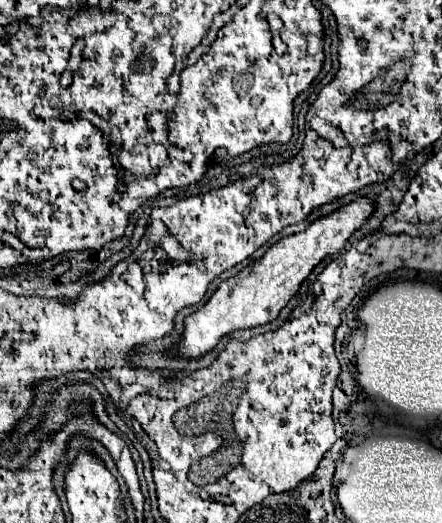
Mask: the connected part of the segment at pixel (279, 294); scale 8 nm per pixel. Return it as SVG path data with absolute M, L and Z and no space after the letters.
M358 196L350 204L340 206L338 210L330 212L328 216L322 216L320 220L314 220L306 230L280 238L266 250L266 254L260 260L248 264L242 272L222 282L220 288L212 294L212 298L198 312L186 318L184 336L178 346L180 354L188 358L198 358L204 352L212 350L218 344L218 340L232 330L252 328L276 320L280 310L298 292L300 284L312 272L312 268L326 256L338 254L348 242L348 238L358 228L362 228L372 214L374 200L368 196Z

